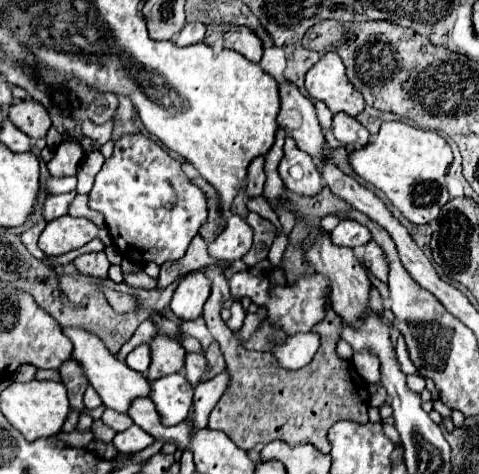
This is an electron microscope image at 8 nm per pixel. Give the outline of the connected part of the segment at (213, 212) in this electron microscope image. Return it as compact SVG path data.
M197 176L197 178L193 178L193 184L197 184L203 192L205 192L205 198L207 198L207 220L205 222L209 222L211 224L211 232L209 234L201 234L205 240L213 240L219 232L221 232L221 222L219 222L219 200L217 200L217 192L215 192L215 188L207 182L207 180L203 180L201 176Z

